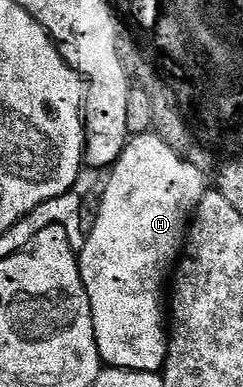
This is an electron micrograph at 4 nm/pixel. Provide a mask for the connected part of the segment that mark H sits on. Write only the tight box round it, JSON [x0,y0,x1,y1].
[78,133,208,371]

